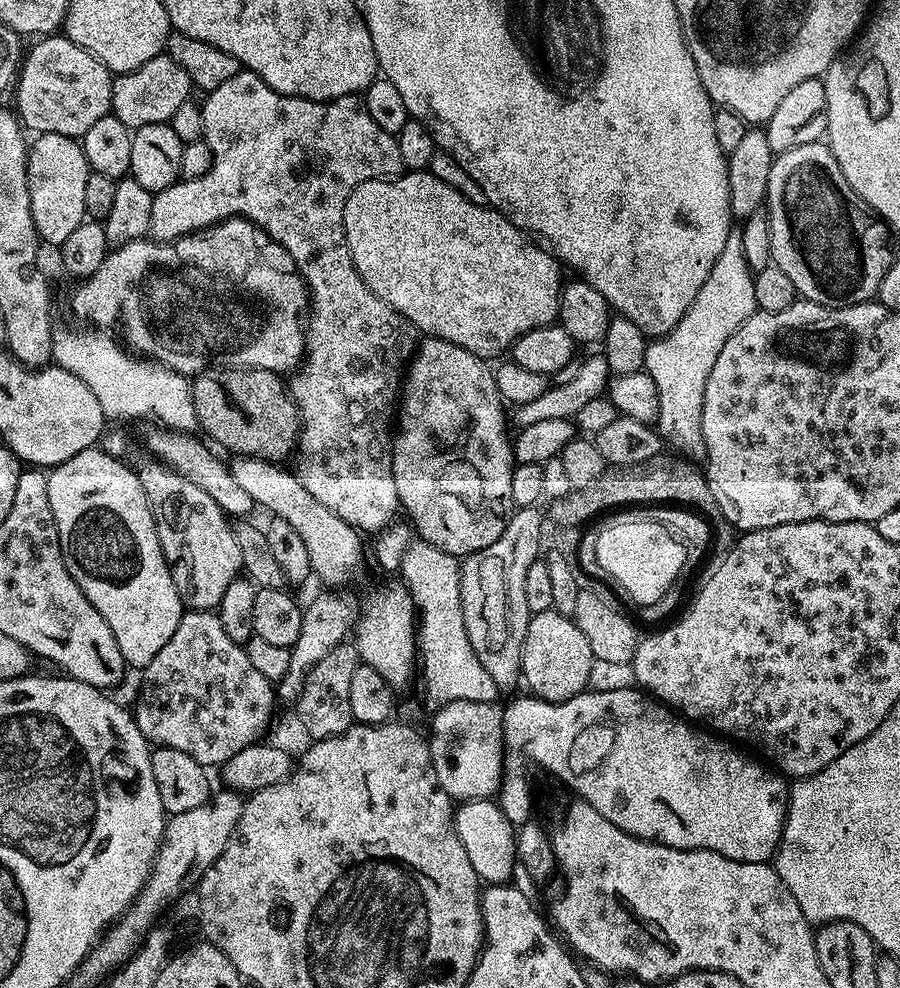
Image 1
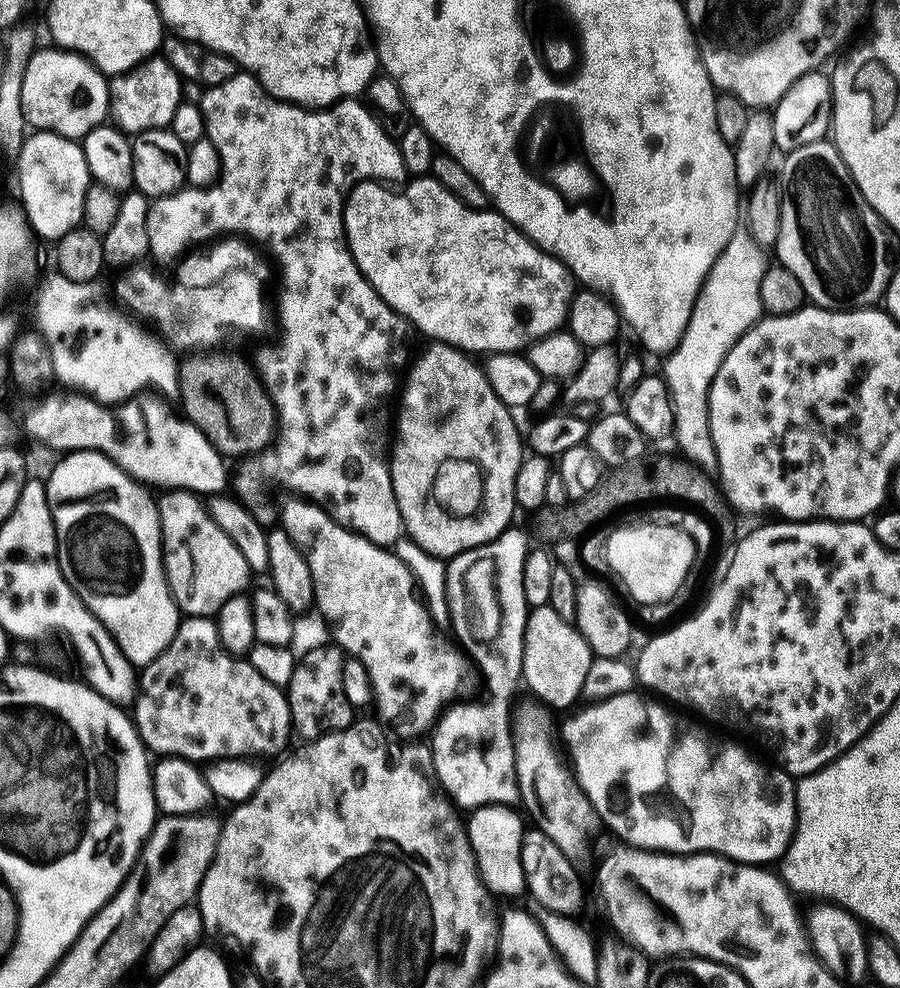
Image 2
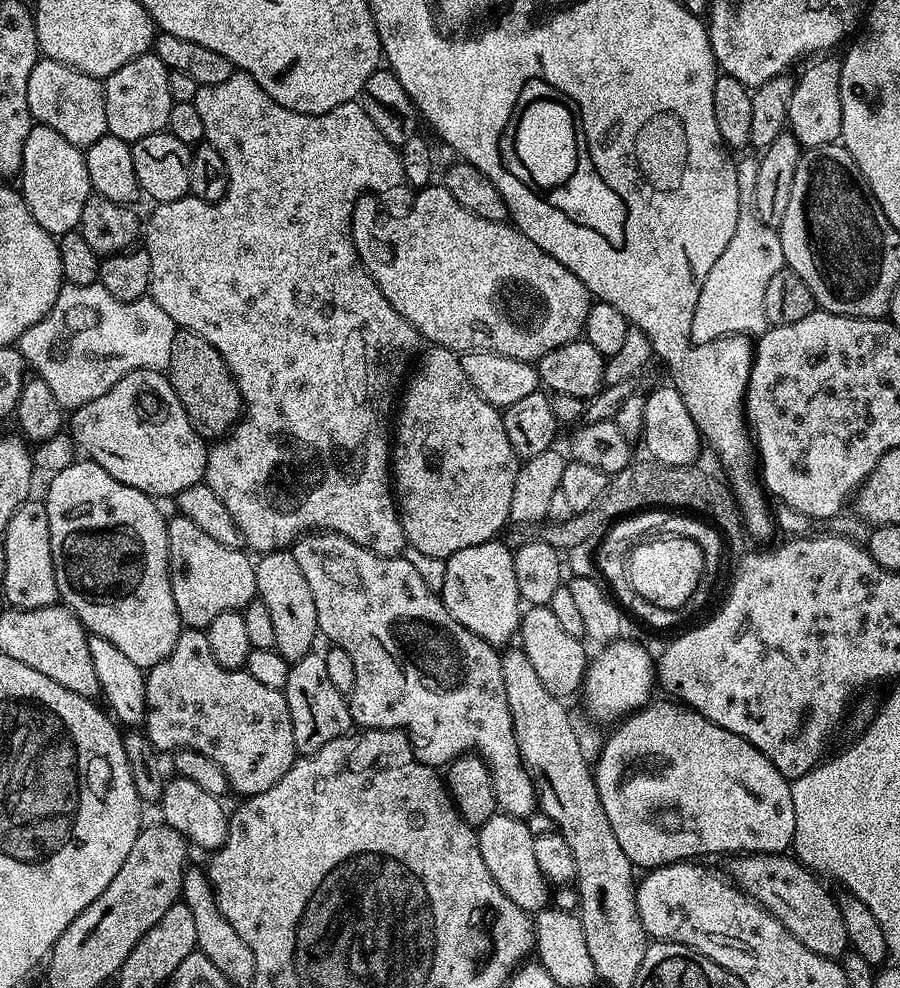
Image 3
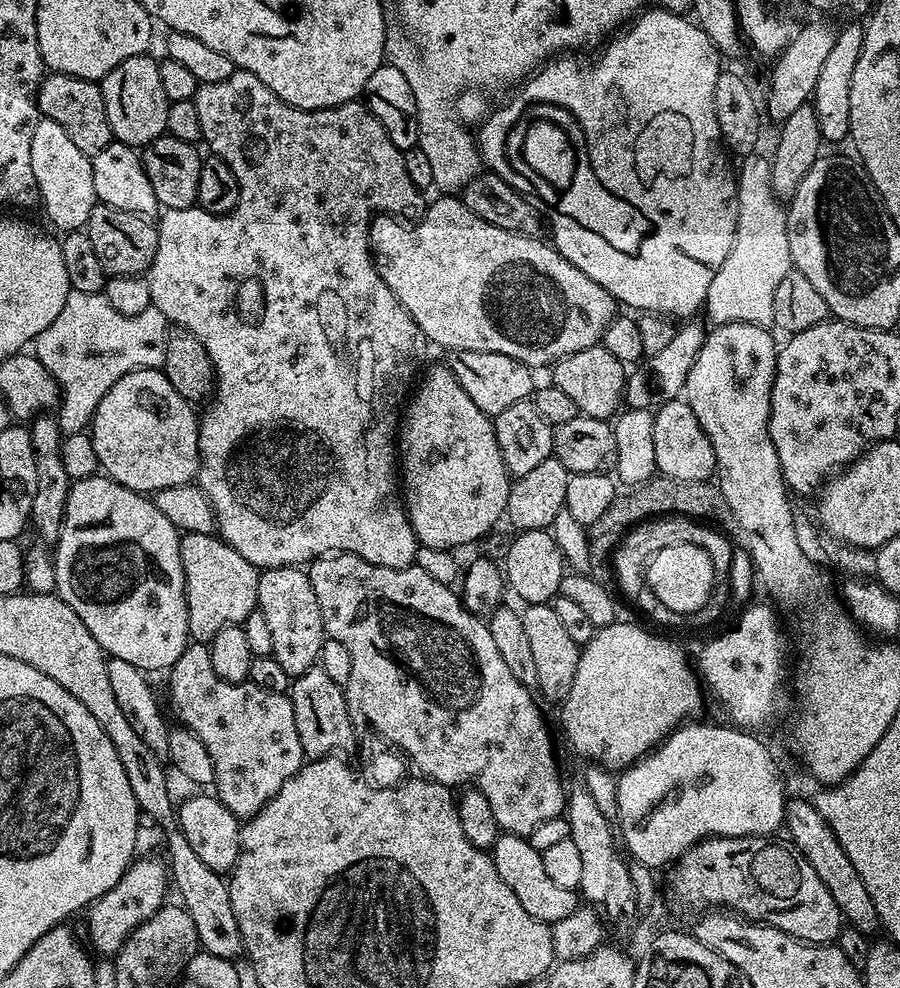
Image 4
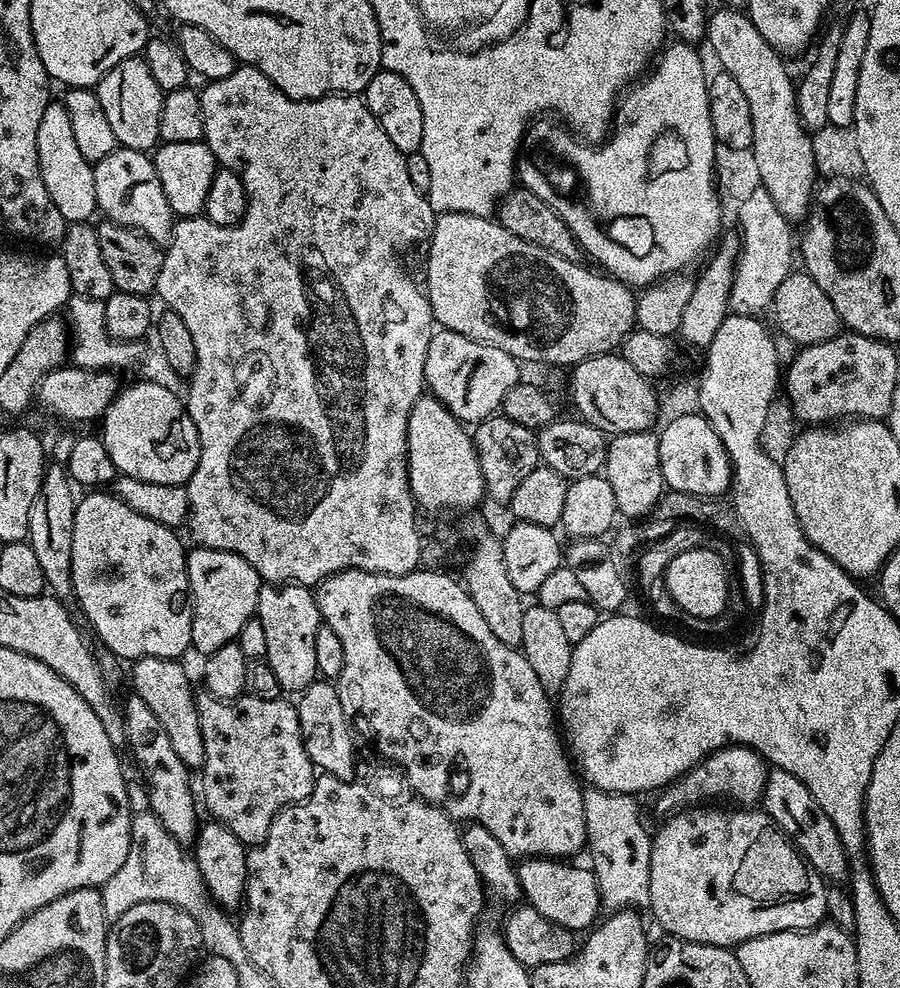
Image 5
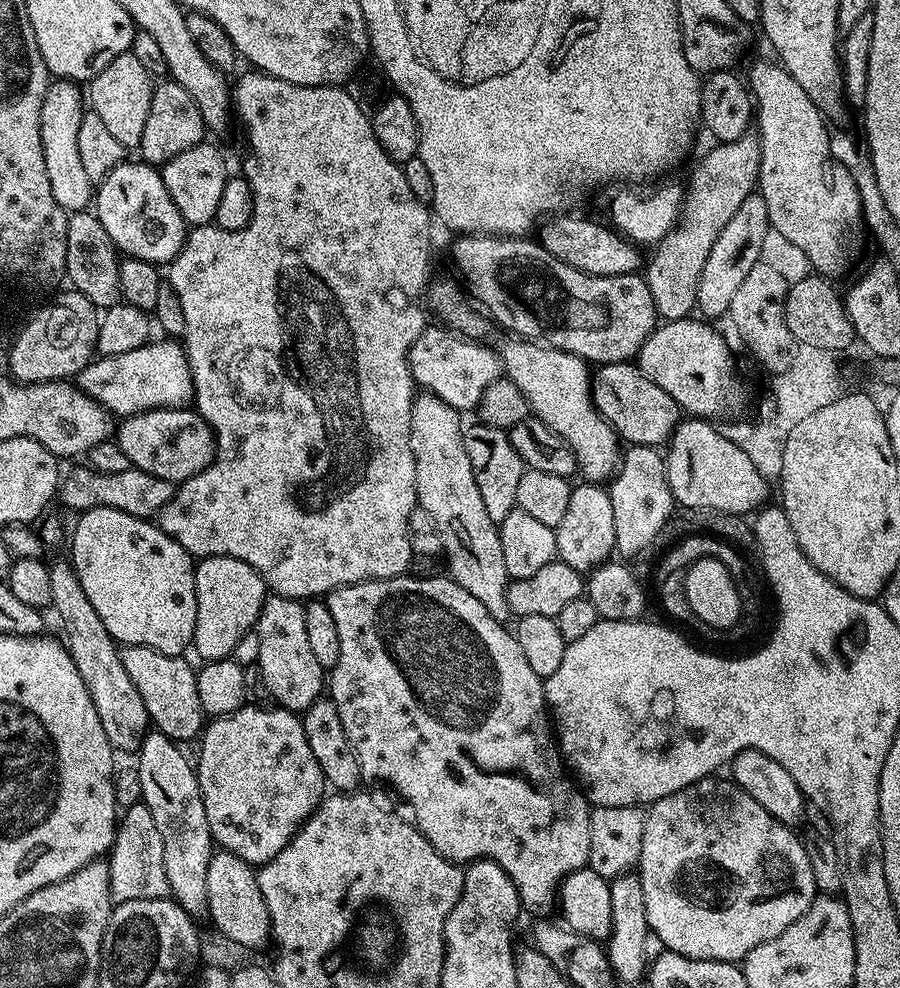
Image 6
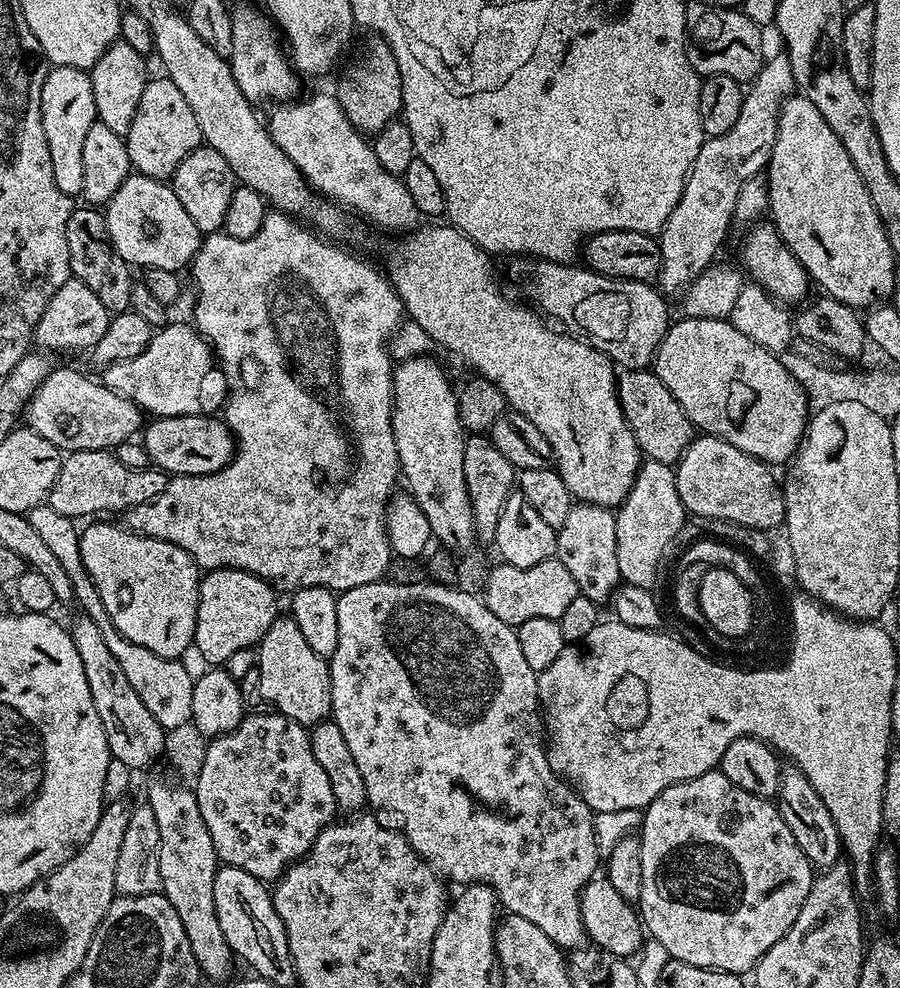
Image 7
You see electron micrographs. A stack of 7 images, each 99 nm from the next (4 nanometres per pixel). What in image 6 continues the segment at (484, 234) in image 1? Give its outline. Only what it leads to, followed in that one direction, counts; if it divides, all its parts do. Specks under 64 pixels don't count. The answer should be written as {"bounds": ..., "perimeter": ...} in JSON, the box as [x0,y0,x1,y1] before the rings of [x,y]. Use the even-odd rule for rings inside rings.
{"bounds":[452,234,658,366],"perimeter":[[[460,234],[455,238],[457,240],[452,244],[452,260],[460,271],[459,279],[472,287],[477,300],[475,303],[487,313],[491,323],[501,324],[513,337],[533,342],[541,340],[549,348],[574,352],[583,360],[599,366],[631,361],[639,354],[642,342],[646,342],[646,338],[650,338],[658,326],[654,300],[650,298],[650,286],[643,275],[591,276],[554,258],[554,254],[547,252],[532,238],[479,234]]]}

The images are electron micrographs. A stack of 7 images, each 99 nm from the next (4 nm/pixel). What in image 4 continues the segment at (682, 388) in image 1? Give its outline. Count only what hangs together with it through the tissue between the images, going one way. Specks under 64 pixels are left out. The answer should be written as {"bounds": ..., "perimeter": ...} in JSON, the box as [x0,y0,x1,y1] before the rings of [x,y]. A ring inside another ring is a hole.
{"bounds":[703,154,793,329],"perimeter":[[[753,154],[743,157],[738,164],[738,179],[736,181],[736,193],[738,194],[738,226],[734,234],[734,246],[730,246],[730,254],[726,254],[726,258],[722,262],[722,266],[718,266],[718,270],[714,274],[714,282],[710,282],[710,290],[704,299],[703,311],[708,312],[708,316],[712,319],[713,325],[729,324],[730,322],[750,322],[757,324],[763,328],[771,329],[773,327],[772,319],[774,318],[774,290],[778,290],[778,285],[782,283],[782,278],[786,278],[788,272],[793,271],[792,255],[790,254],[790,238],[788,237],[788,214],[785,205],[776,199],[774,190],[770,186],[770,170],[772,169],[771,159],[767,155]]]}

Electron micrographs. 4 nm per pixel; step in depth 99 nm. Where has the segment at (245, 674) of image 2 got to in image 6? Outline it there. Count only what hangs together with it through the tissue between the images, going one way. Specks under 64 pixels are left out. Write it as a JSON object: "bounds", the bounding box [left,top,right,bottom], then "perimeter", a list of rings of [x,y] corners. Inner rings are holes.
{"bounds":[194,706,326,866],"perimeter":[[[245,706],[225,716],[211,717],[198,740],[200,757],[194,760],[202,806],[206,806],[206,822],[210,822],[215,847],[238,854],[238,858],[253,866],[273,860],[292,841],[304,821],[310,819],[312,811],[326,795],[326,781],[306,742],[303,719],[285,708],[271,707]]]}

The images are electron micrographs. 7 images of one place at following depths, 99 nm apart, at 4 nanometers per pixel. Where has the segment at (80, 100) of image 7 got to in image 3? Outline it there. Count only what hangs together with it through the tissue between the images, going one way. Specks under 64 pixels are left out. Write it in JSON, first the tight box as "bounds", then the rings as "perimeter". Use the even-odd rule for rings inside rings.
{"bounds":[18,124,94,238],"perimeter":[[[36,124],[30,130],[30,138],[26,138],[18,184],[38,226],[57,238],[79,229],[82,210],[94,192],[86,170],[84,152],[45,124]]]}

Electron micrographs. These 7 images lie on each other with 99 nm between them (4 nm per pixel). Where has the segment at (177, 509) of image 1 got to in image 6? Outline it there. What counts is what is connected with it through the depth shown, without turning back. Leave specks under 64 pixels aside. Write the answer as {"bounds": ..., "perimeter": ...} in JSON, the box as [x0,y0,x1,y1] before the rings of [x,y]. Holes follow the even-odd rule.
{"bounds":[191,556,266,661],"perimeter":[[[206,556],[195,565],[194,590],[196,591],[196,625],[191,647],[201,656],[201,661],[227,660],[234,646],[242,642],[247,632],[253,631],[266,599],[264,579],[246,562],[229,556]]]}

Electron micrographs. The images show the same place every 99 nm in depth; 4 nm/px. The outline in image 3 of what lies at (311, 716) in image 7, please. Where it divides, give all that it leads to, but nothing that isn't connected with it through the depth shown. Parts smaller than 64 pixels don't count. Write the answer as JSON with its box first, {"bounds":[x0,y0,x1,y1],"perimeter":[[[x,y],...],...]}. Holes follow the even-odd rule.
{"bounds":[255,550,318,662],"perimeter":[[[291,550],[265,552],[255,561],[256,565],[256,595],[270,606],[270,616],[274,621],[274,638],[276,651],[289,662],[300,660],[307,652],[313,651],[315,640],[318,640],[318,610],[314,610],[314,594],[310,594],[310,585],[302,574],[302,566],[294,558]]]}

